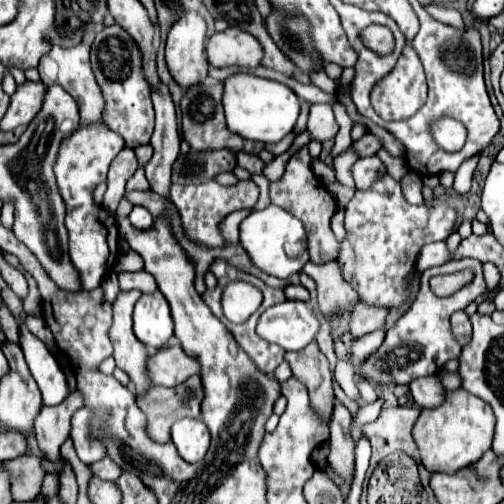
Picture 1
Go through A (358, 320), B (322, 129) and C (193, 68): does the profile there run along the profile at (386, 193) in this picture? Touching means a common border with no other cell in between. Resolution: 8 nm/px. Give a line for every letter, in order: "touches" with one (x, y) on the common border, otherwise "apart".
A: touches (372, 306)
B: apart
C: apart

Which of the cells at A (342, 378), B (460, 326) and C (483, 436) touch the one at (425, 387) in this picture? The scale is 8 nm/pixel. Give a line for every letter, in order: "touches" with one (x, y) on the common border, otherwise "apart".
A: apart
B: apart
C: touches (436, 405)

